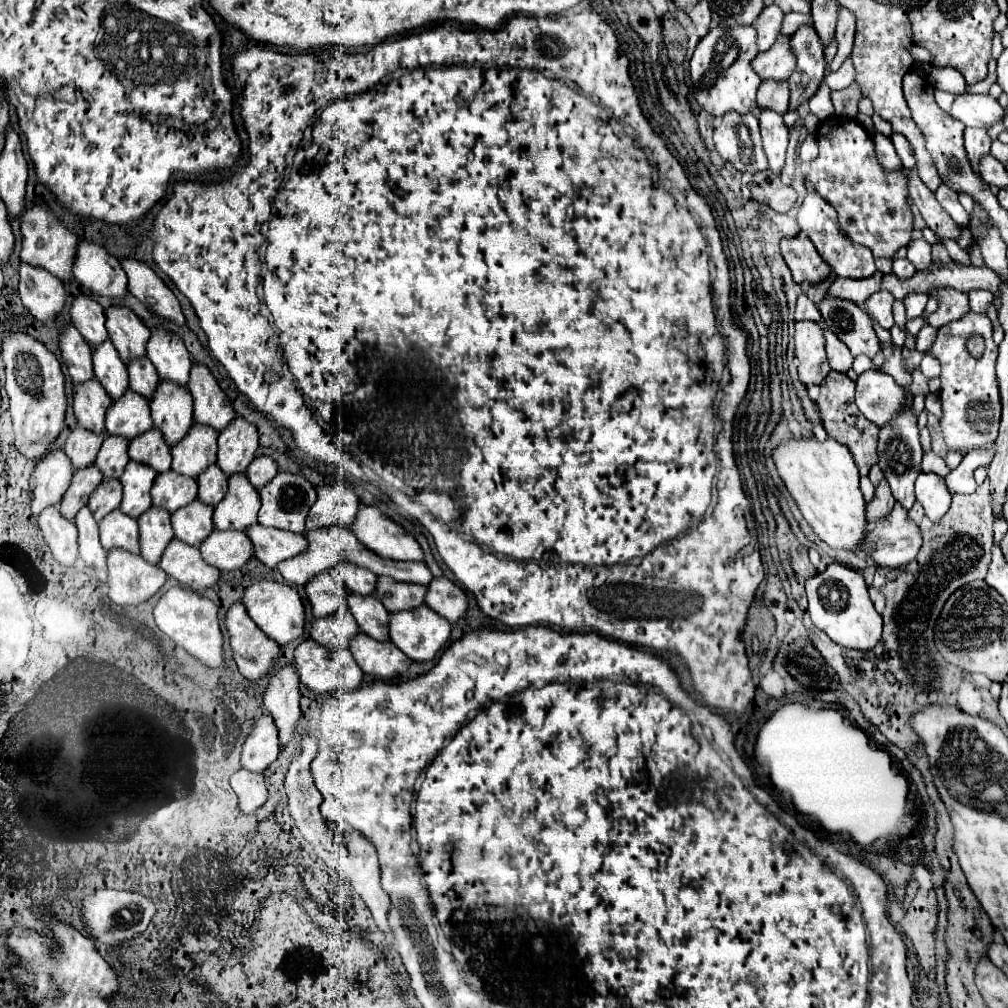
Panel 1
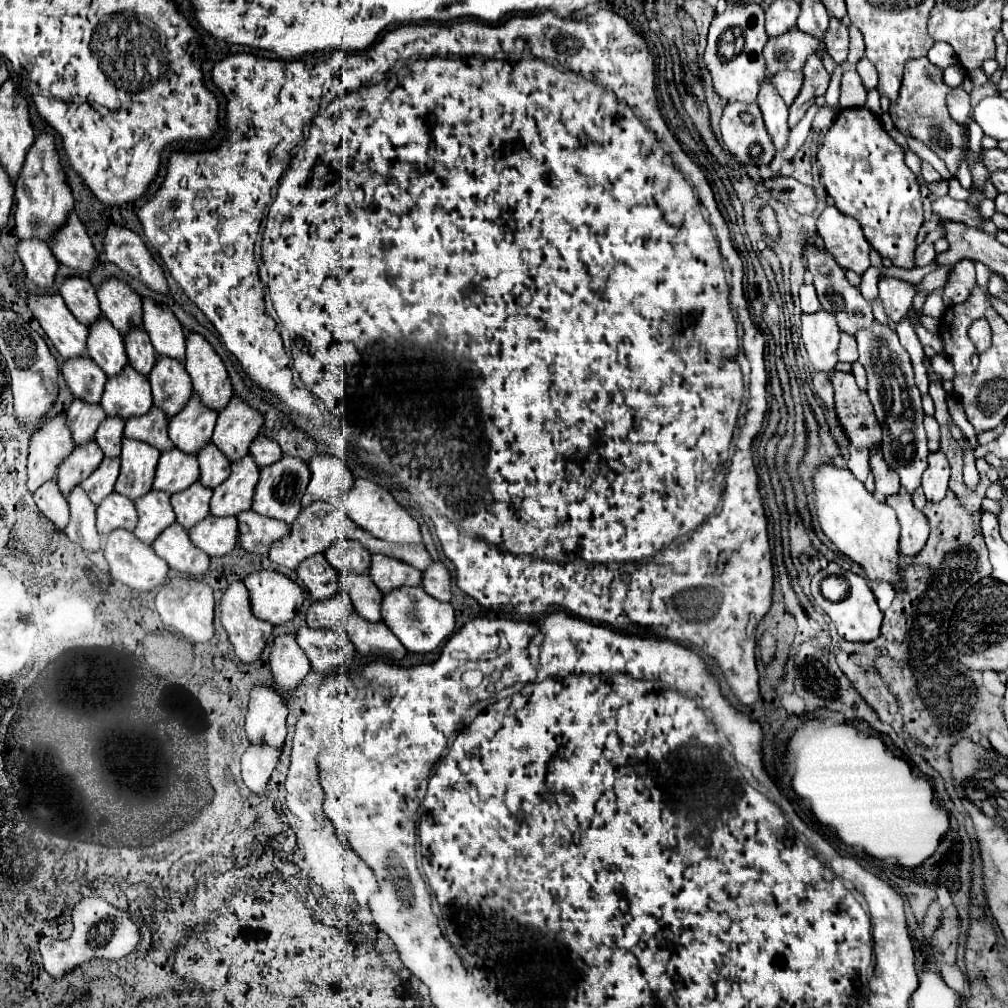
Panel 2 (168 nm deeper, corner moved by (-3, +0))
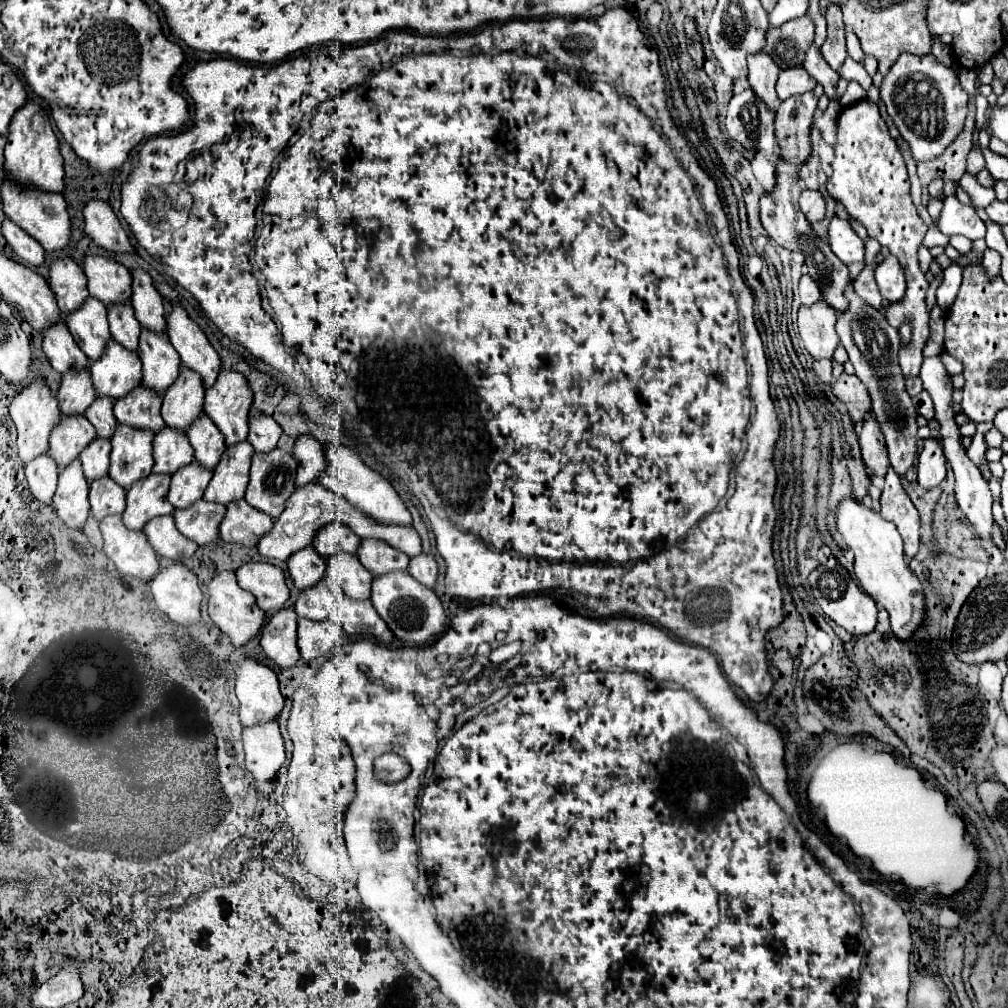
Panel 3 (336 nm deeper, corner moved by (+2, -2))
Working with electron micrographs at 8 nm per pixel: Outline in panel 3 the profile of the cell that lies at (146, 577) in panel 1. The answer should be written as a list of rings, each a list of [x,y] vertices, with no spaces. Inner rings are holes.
[[[108,515],[104,523],[100,523],[100,531],[104,537],[104,553],[120,575],[146,581],[158,573],[158,557],[144,533],[126,529],[120,515]]]

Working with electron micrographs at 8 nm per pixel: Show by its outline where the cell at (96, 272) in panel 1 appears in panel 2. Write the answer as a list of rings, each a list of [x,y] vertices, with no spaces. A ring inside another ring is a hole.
[[[71,211],[63,227],[59,227],[51,235],[49,247],[57,257],[57,261],[67,267],[73,267],[85,273],[97,267],[97,251],[93,249],[91,239],[75,211]]]

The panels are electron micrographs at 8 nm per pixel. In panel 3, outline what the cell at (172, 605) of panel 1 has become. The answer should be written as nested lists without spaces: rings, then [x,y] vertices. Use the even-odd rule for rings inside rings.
[[[174,563],[154,575],[150,583],[156,607],[176,625],[192,627],[200,623],[202,591],[196,575],[182,563]]]

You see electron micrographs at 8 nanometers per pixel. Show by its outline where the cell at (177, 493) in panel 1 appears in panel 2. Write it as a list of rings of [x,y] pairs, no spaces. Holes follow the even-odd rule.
[[[173,447],[173,449],[161,453],[153,489],[177,493],[177,491],[189,487],[197,479],[199,479],[197,455],[189,455],[181,449]]]

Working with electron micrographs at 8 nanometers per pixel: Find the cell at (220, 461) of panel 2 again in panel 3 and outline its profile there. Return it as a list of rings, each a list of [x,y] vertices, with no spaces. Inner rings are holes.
[[[202,413],[186,431],[190,445],[194,447],[194,461],[206,469],[214,469],[220,461],[220,455],[226,451],[224,437],[216,425]]]

